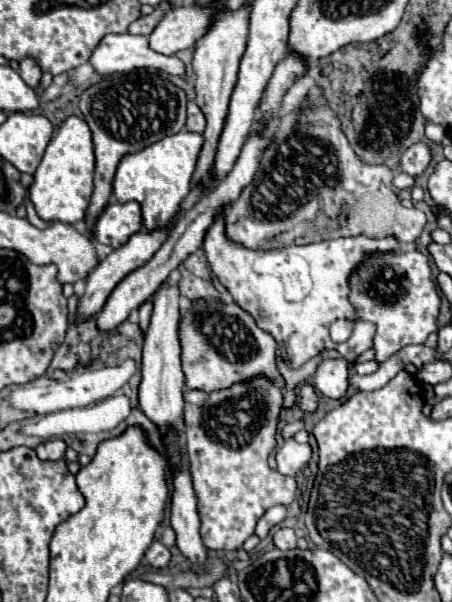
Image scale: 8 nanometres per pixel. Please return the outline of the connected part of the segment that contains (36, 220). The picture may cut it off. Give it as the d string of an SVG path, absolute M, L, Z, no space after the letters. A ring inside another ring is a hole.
M31 200L25 202L25 208L27 208L27 220L29 220L33 226L37 226L37 228L47 228L49 224L53 224L53 222L45 222L45 220L41 220L41 218L35 214L35 208L33 208Z

